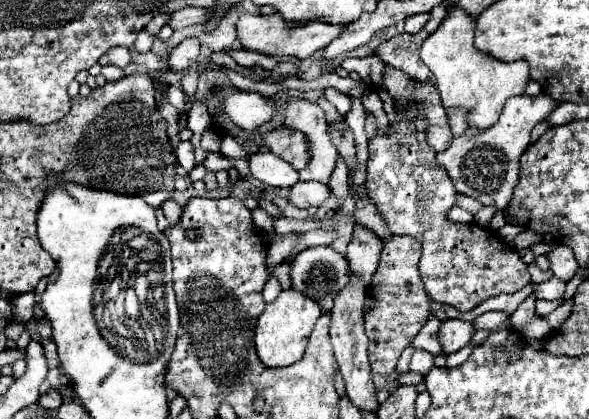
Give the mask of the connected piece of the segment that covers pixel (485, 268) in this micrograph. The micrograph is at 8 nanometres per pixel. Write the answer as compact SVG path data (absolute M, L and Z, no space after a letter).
M412 100L394 104L394 114L396 122L388 124L388 132L376 130L376 136L368 140L366 186L390 230L422 242L418 270L428 296L460 312L470 312L492 296L512 294L530 284L526 264L500 236L496 240L492 231L482 226L446 220L446 212L456 200L456 188L448 172L436 162L436 150L426 142L428 122L418 116Z

